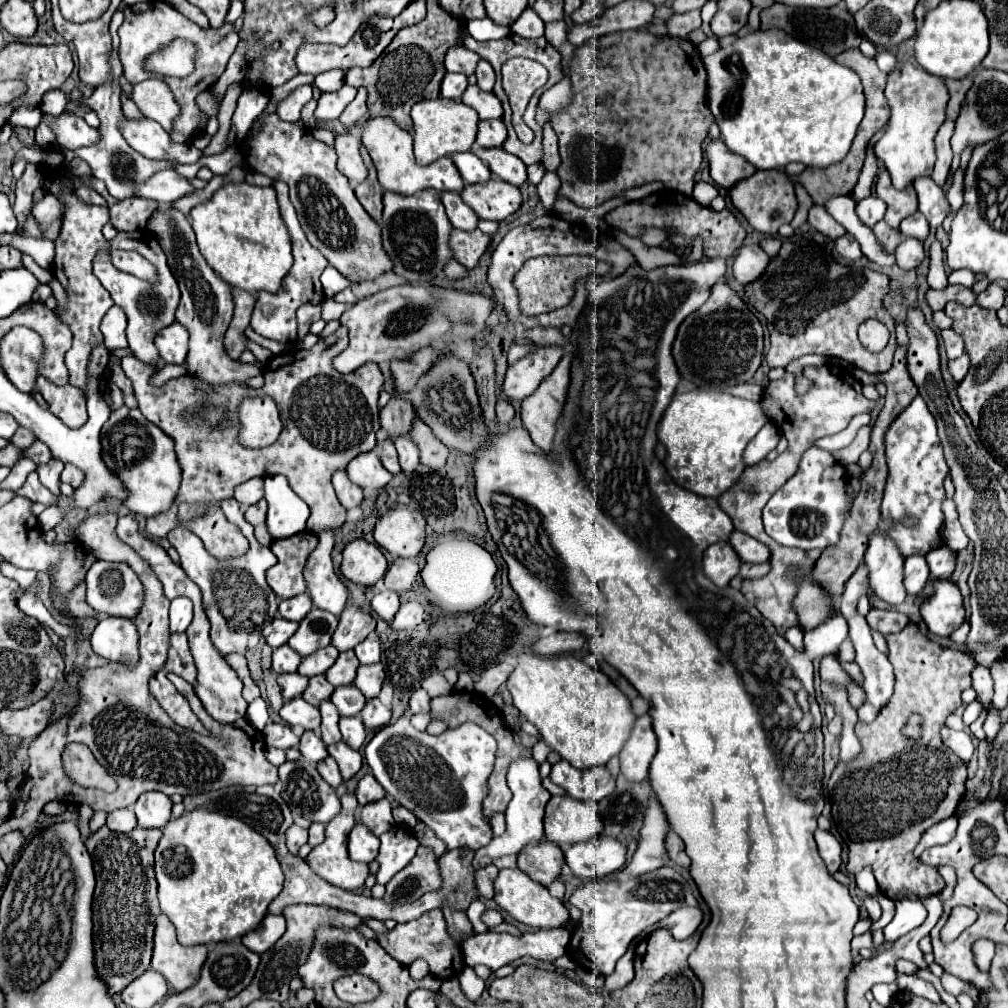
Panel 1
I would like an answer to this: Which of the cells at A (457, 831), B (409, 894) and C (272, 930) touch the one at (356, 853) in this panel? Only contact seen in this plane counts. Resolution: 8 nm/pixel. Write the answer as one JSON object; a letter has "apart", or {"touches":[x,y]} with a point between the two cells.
{"A":"apart","B":"apart","C":"apart"}

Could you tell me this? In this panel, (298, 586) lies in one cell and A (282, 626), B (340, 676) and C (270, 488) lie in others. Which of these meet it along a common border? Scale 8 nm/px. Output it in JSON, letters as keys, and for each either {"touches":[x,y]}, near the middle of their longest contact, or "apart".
{"A":"apart","B":"apart","C":{"touches":[288,537]}}

